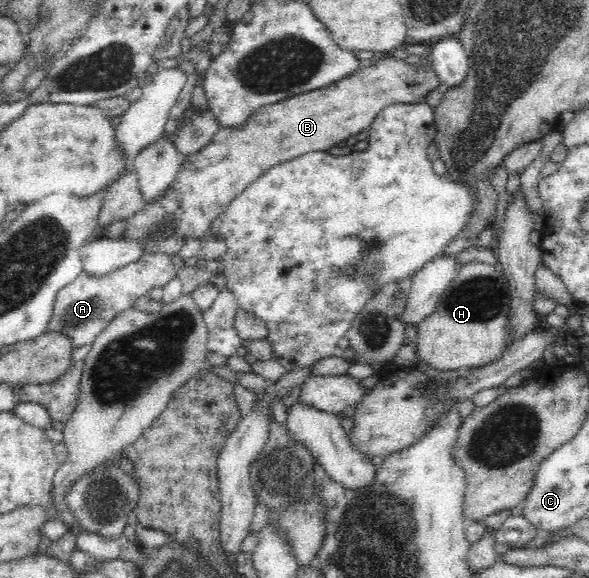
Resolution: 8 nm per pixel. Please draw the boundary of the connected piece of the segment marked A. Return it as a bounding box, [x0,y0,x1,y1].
[47,254,176,348]

